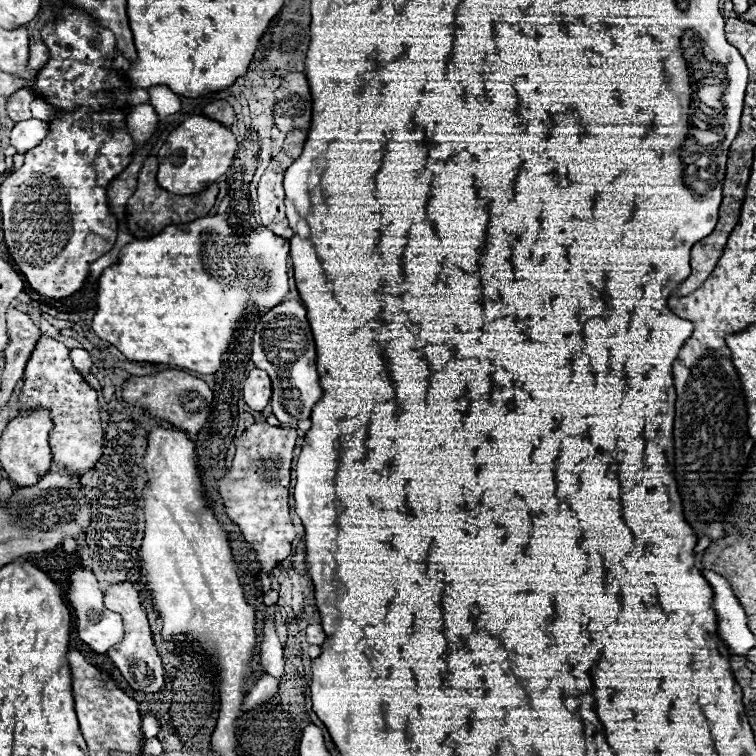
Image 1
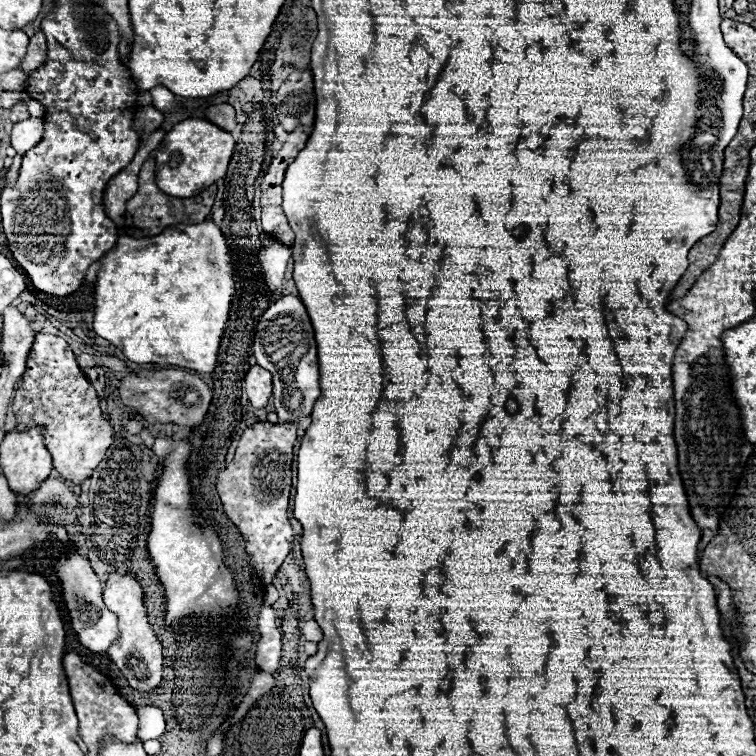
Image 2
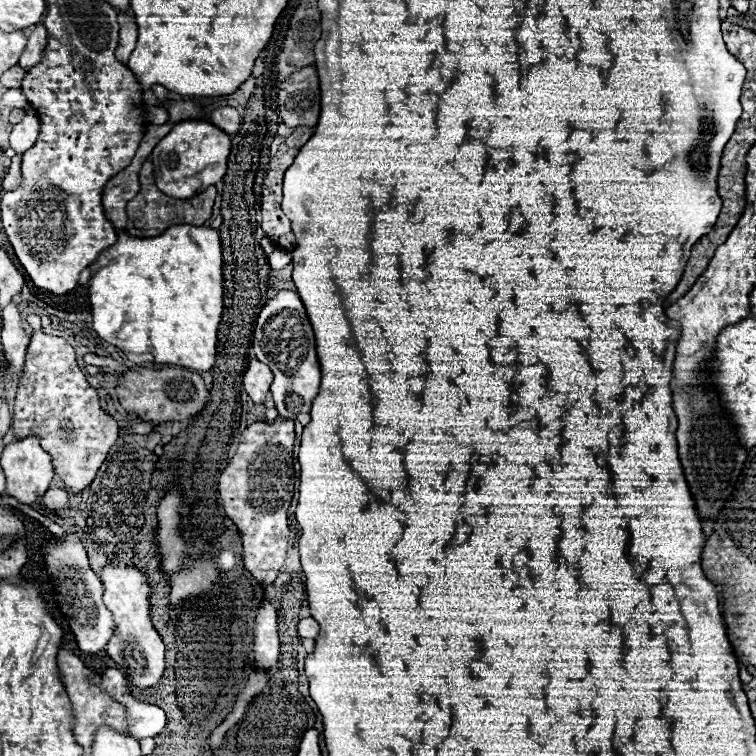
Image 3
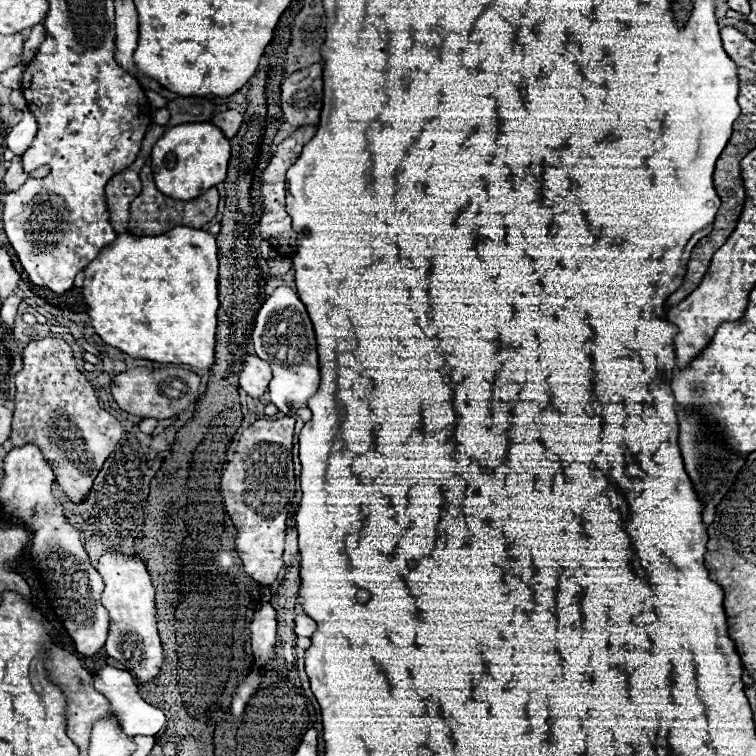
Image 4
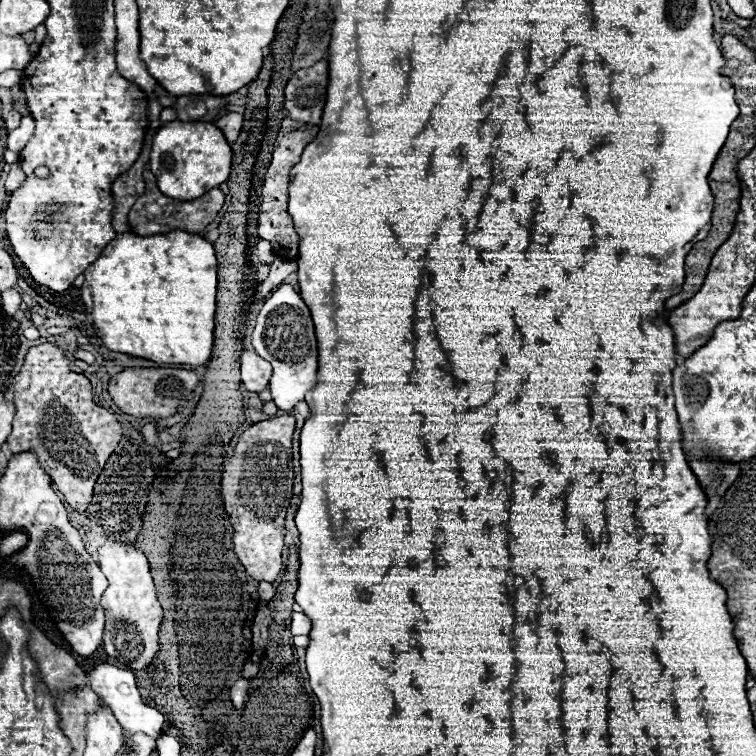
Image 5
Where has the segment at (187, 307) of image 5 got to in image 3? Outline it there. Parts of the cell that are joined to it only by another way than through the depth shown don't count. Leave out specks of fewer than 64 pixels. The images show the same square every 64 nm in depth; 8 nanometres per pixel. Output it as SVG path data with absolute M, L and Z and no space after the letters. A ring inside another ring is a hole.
M172 226L156 238L132 238L120 234L116 244L104 250L90 266L92 326L100 338L124 350L132 362L180 364L194 370L212 370L216 360L218 328L224 310L222 244L218 230L210 226Z

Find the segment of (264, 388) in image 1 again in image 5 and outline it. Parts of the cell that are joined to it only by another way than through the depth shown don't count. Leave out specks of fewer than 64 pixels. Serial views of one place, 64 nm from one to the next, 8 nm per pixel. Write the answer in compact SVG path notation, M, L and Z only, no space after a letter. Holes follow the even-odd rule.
M244 350L240 362L242 362L242 384L248 392L260 394L264 388L268 388L272 366L264 358L260 358L256 352Z

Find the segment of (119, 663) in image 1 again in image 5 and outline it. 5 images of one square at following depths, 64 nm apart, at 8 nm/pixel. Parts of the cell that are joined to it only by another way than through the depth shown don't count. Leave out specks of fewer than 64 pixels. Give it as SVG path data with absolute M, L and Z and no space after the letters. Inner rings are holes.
M108 542L98 550L100 570L108 578L108 588L100 600L106 610L106 630L102 648L108 656L118 658L134 672L150 672L150 666L158 654L158 628L162 622L162 608L156 600L156 588L150 576L146 556L130 546L120 542Z

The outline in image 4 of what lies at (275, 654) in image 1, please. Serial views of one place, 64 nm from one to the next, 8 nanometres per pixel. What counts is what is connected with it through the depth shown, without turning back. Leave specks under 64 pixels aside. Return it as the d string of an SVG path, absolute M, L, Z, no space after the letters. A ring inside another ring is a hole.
M262 602L250 626L251 646L258 666L266 666L274 658L276 648L276 610L270 602Z

